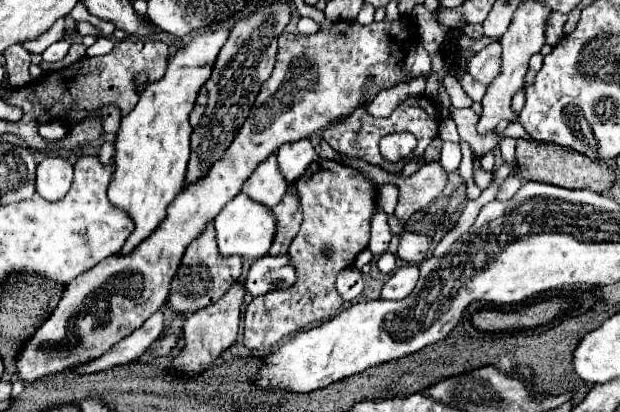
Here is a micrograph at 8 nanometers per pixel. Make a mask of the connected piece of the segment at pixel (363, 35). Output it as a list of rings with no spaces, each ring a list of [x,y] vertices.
[[[400,16],[398,20],[384,18],[382,22],[372,22],[368,26],[362,26],[356,18],[352,20],[338,20],[332,24],[328,32],[316,32],[316,34],[282,34],[278,40],[278,54],[276,54],[276,66],[272,76],[262,84],[252,112],[248,114],[248,120],[242,124],[240,132],[236,134],[236,140],[228,146],[228,152],[210,168],[208,176],[202,178],[196,184],[190,184],[184,188],[174,202],[168,206],[164,224],[148,236],[148,240],[142,240],[138,244],[136,252],[128,256],[110,256],[108,260],[102,260],[96,264],[96,268],[90,268],[88,272],[76,276],[64,290],[64,296],[52,316],[36,330],[36,334],[24,344],[16,366],[18,374],[24,382],[34,382],[46,374],[58,374],[68,368],[74,368],[76,364],[90,362],[104,352],[108,352],[114,344],[124,340],[132,330],[140,328],[142,322],[152,316],[156,310],[162,308],[162,304],[168,298],[172,276],[176,274],[176,268],[182,260],[182,254],[202,230],[204,226],[214,220],[214,216],[224,208],[228,200],[232,200],[242,184],[250,178],[256,164],[266,160],[270,154],[276,152],[276,148],[284,142],[294,142],[300,138],[308,138],[314,132],[326,128],[330,122],[346,118],[354,112],[358,106],[370,104],[370,100],[386,88],[392,88],[394,84],[408,82],[414,76],[410,76],[404,70],[404,60],[408,50],[418,40],[416,24],[410,16]]]

